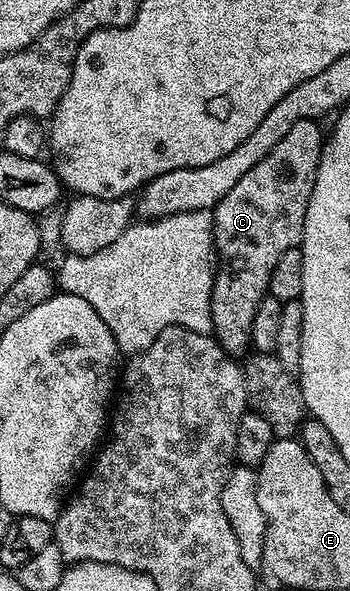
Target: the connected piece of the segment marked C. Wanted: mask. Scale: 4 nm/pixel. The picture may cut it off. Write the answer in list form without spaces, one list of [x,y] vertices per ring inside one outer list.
[[[316,120],[295,122],[287,135],[263,162],[251,166],[227,194],[212,209],[213,214],[213,247],[219,263],[213,274],[213,289],[211,290],[211,322],[213,323],[212,335],[221,349],[230,356],[240,357],[244,348],[250,347],[249,335],[251,334],[251,321],[255,318],[255,310],[259,310],[259,302],[269,291],[271,270],[275,270],[275,262],[279,262],[282,254],[287,250],[298,247],[303,238],[303,226],[309,199],[315,186],[317,167],[321,161],[323,147],[322,125]]]

